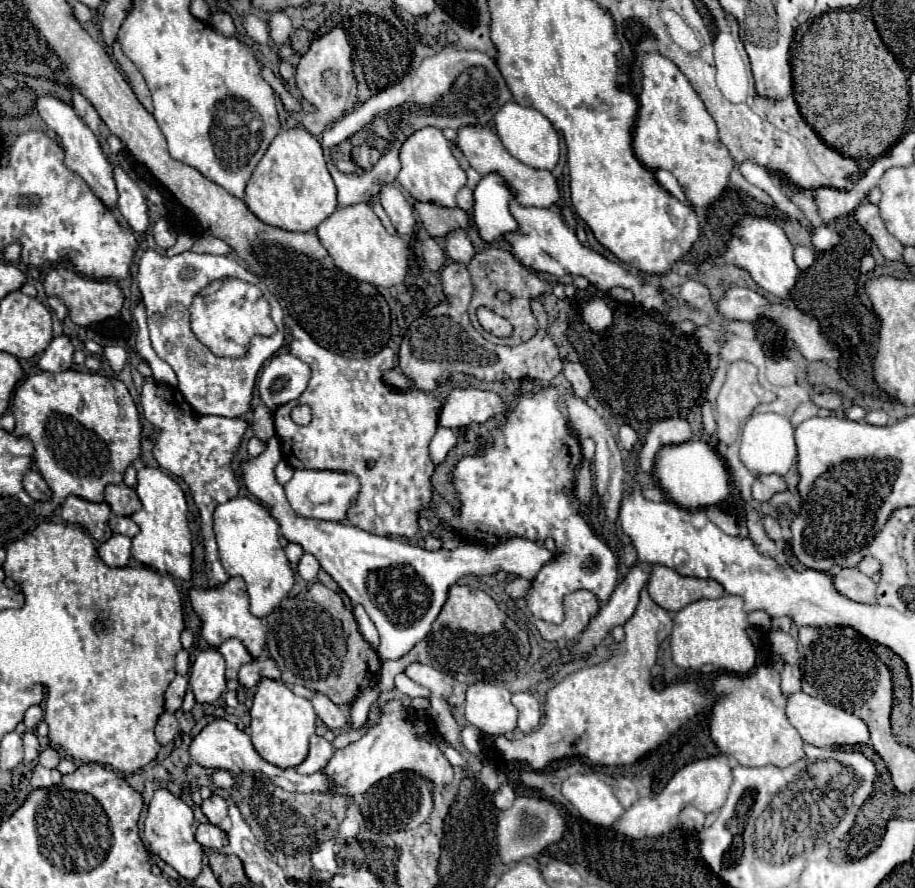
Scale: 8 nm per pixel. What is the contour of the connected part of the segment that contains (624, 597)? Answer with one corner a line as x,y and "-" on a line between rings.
635,562
635,566
629,568
623,582
619,582
613,590
611,600
605,606
601,606
599,614
589,622
587,630
579,636
575,652
587,652
599,646
613,626
623,626
633,616
635,606
639,602
639,592
647,584
647,580
649,572
643,568
641,562

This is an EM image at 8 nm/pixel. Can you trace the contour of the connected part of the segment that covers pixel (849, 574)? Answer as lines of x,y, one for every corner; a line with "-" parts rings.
843,568
837,574
837,584
835,586
849,600
863,602
863,604
875,604
877,584
869,576
861,574
857,568

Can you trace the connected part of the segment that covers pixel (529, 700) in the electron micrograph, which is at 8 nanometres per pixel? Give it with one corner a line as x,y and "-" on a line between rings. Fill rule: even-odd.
515,692
513,704
519,710
519,730
525,734
535,730
541,722
541,706
537,698
529,692

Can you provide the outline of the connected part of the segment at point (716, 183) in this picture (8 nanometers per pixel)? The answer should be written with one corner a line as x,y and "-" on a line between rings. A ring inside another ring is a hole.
645,52
641,60
641,92
637,94
637,102
639,110
633,132
633,150
637,158
649,170
669,170
677,178
693,206
713,206
727,188
729,174
735,168
735,162
727,146
719,140
713,120
711,124
707,122
703,130
699,130
701,110
707,108
689,80
669,58
661,56
659,52
-
679,108
685,112
685,122
677,118

